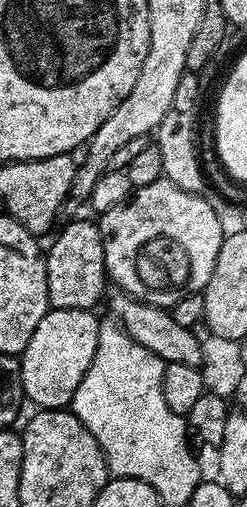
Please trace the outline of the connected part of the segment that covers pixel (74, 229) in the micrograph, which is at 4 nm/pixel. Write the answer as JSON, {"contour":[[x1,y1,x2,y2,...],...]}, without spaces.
{"contour":[[74,219,62,232,60,231,53,236,55,239,50,251,48,247,45,252,50,306,54,309,80,309,81,311,97,308,97,303,101,299,103,302,108,291,102,228,95,220,93,223,90,219]]}

